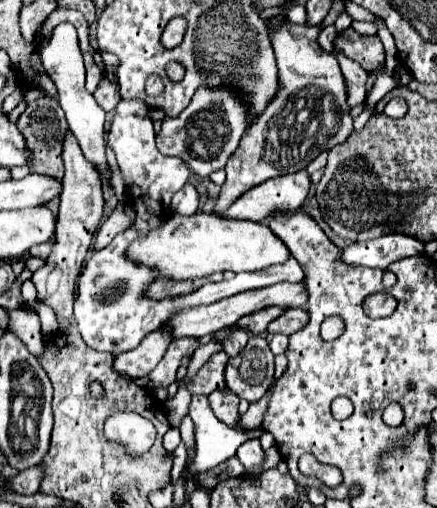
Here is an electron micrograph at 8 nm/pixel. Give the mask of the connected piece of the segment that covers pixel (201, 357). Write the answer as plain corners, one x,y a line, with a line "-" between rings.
210,341
210,343
206,343
206,345
200,345
200,347
194,351
192,359
190,359
186,381
190,381
190,379
198,373
198,369
200,369
208,359
210,359
210,355
212,355
214,351
220,351
220,349
222,349
222,347
220,347
218,343
214,343
214,341

